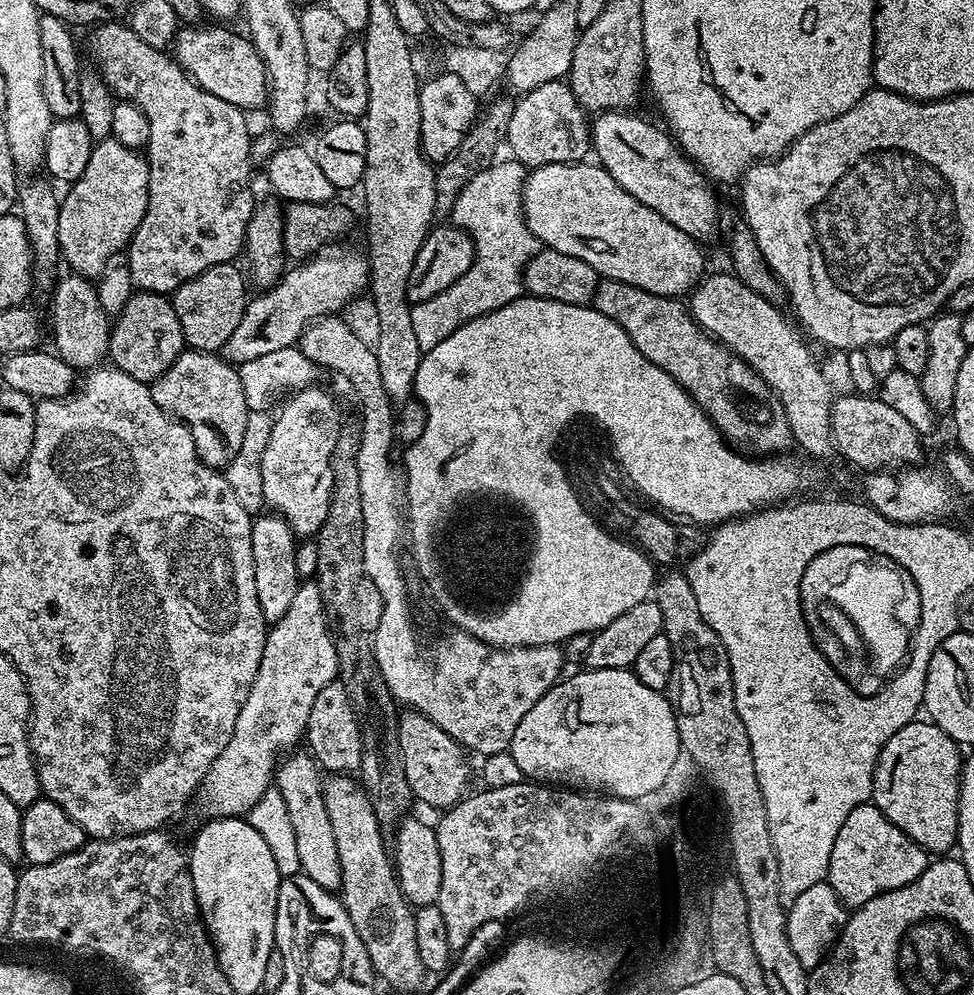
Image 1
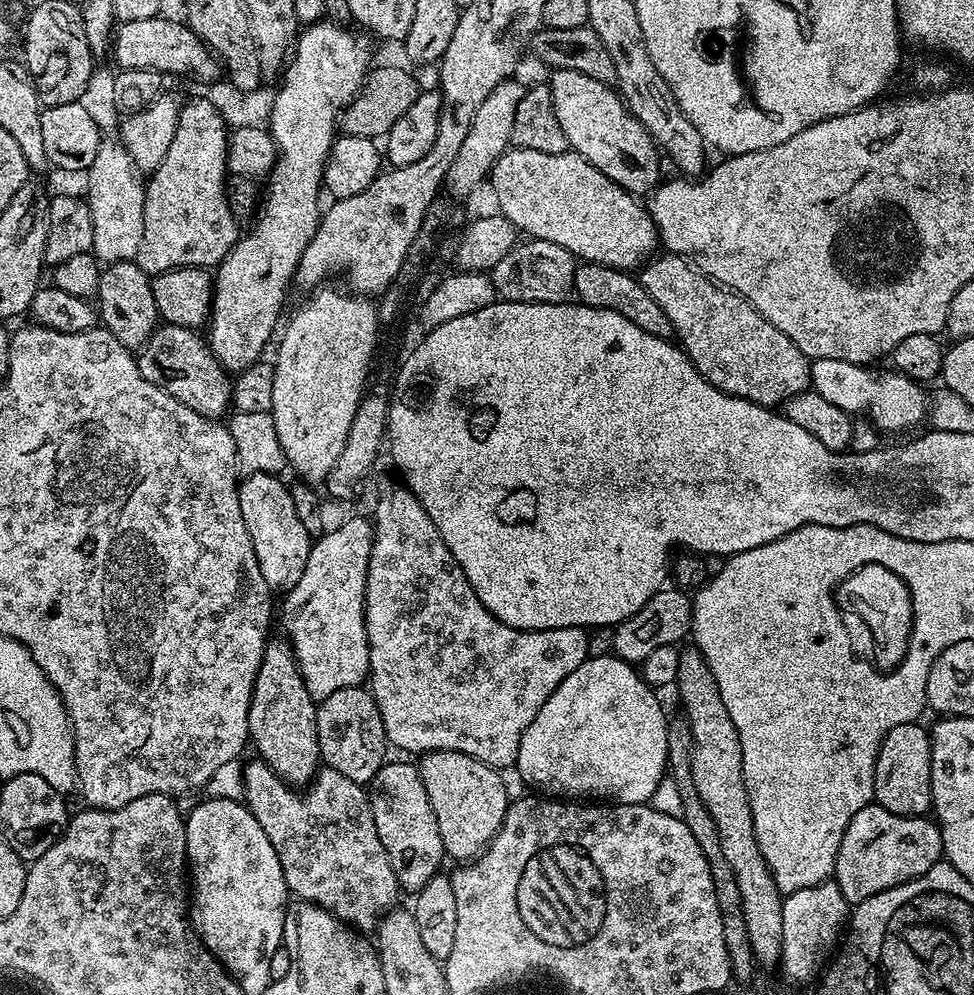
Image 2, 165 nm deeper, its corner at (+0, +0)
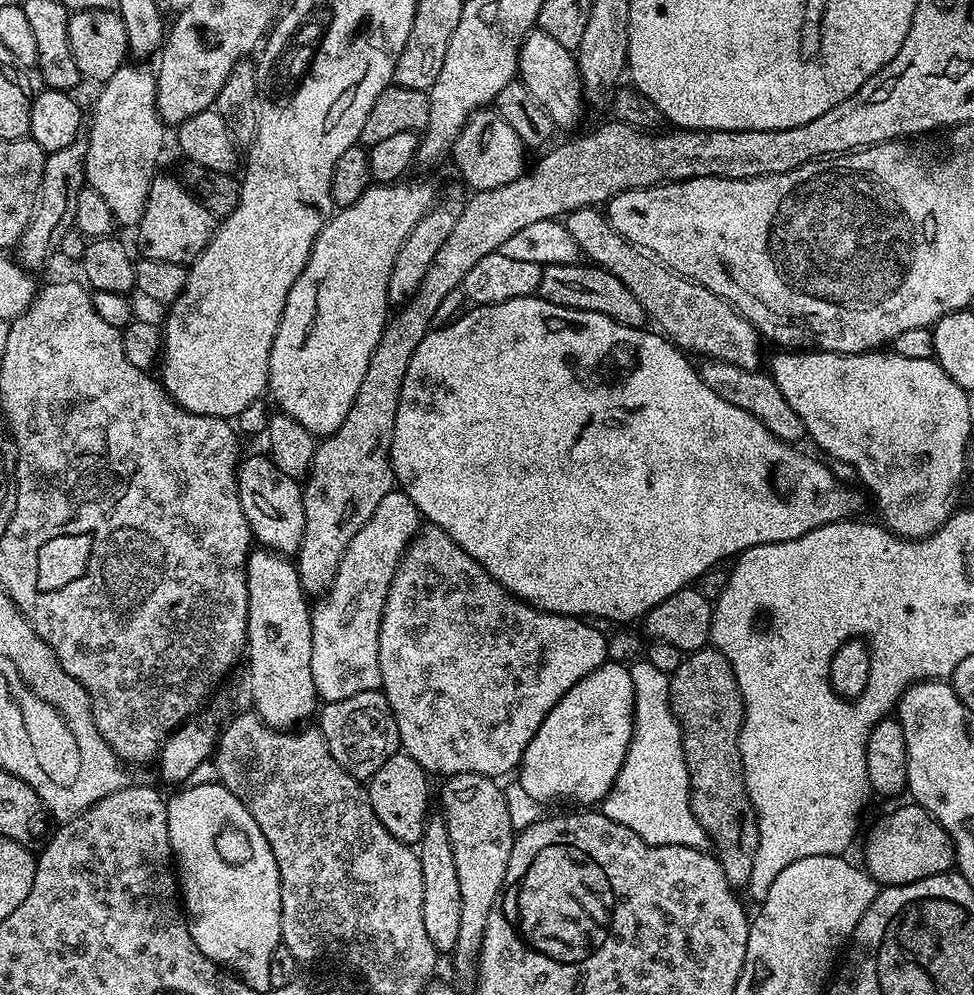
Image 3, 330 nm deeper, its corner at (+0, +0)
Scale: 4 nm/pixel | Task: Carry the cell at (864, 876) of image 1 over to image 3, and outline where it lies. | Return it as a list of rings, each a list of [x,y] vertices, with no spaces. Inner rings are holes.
[[[907,802],[884,816],[872,828],[864,844],[863,867],[876,879],[877,885],[909,884],[922,878],[953,871],[956,851],[950,834],[920,804]]]

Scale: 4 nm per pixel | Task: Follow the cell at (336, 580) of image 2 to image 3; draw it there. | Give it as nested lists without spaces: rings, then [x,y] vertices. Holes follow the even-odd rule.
[[[393,490],[378,502],[378,510],[370,514],[366,526],[350,538],[331,588],[312,608],[314,654],[310,654],[310,671],[314,673],[314,686],[321,701],[341,700],[350,698],[350,694],[380,688],[378,634],[386,594],[408,544],[421,527],[422,517],[414,502],[405,492]]]

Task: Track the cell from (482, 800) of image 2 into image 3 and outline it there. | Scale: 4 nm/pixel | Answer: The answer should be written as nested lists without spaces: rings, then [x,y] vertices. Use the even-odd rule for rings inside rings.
[[[463,772],[447,777],[441,784],[444,784],[440,788],[440,804],[444,807],[442,819],[450,834],[454,866],[458,866],[458,887],[462,894],[462,930],[458,930],[454,953],[456,972],[471,977],[478,967],[490,910],[504,885],[514,830],[506,810],[504,788],[496,785],[499,783],[493,777]]]

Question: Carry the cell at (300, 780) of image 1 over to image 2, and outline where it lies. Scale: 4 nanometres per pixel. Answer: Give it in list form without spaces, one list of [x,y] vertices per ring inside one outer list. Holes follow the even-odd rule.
[[[269,639],[264,645],[264,657],[258,666],[258,674],[252,691],[250,714],[248,715],[248,739],[251,747],[256,747],[255,755],[268,764],[284,780],[285,784],[307,786],[312,783],[322,767],[318,730],[316,729],[317,701],[306,690],[306,682],[296,665],[296,653],[287,639]]]

